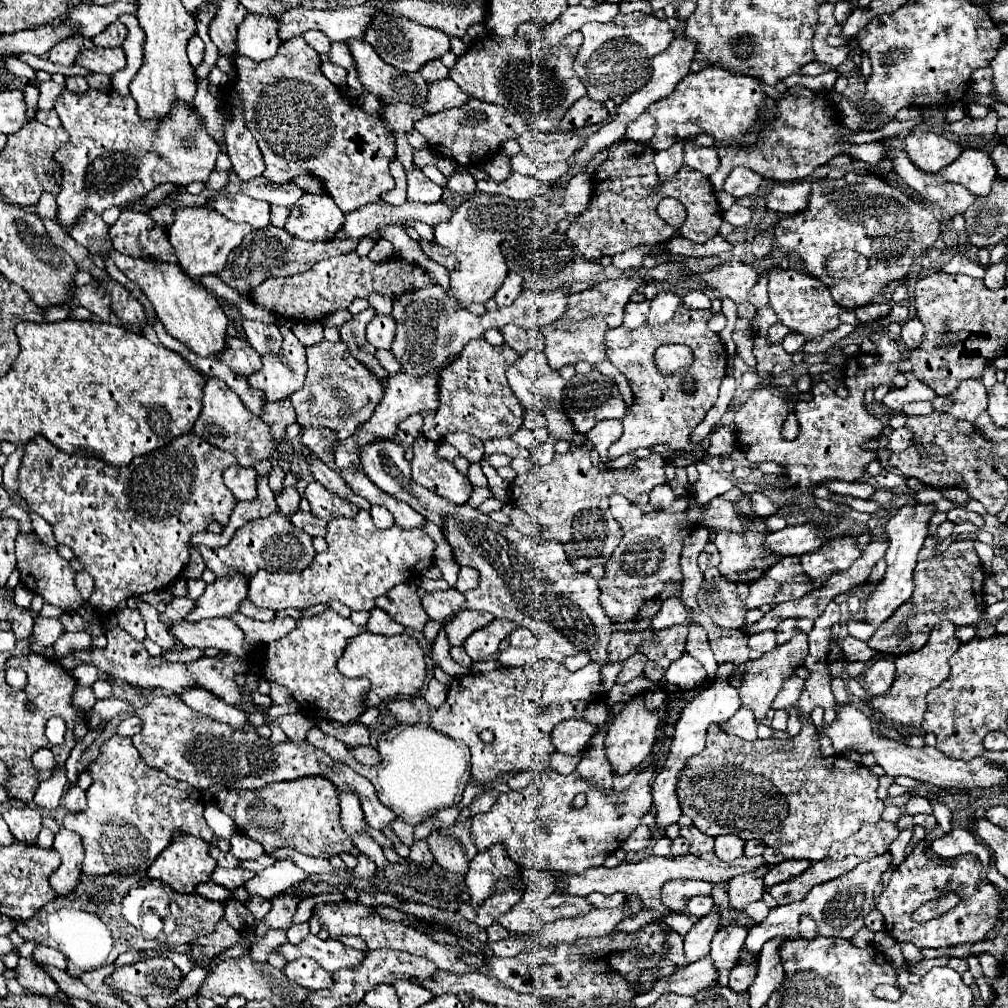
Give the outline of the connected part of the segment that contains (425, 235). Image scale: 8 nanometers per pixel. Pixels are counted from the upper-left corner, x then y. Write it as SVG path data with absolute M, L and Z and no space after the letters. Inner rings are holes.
M406 221L404 226L416 229L420 238L423 240L432 241L434 239L433 228L426 223L421 223L420 221Z

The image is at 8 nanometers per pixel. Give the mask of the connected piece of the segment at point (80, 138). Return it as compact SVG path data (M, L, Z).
M89 89L85 95L73 95L69 91L63 91L63 97L55 101L55 111L69 133L69 143L55 153L55 159L63 167L61 193L57 195L57 223L65 231L69 231L85 211L101 215L113 205L127 205L153 191L157 185L167 183L167 179L175 179L175 183L183 185L189 185L193 181L205 183L215 169L219 147L205 133L195 111L191 111L191 115L183 115L183 111L179 111L179 115L175 115L175 119L171 119L167 127L163 127L163 123L143 123L143 119L139 119L137 115L135 99L119 97L115 91L103 93L95 89Z

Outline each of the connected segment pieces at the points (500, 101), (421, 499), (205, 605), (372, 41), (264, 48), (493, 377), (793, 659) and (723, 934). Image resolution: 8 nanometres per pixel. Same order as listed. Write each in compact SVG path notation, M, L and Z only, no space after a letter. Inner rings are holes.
M573 31L553 47L539 47L535 43L529 43L521 35L487 35L473 41L467 53L461 55L457 59L457 65L449 71L449 77L459 85L465 95L493 105L501 105L511 113L527 119L535 129L549 133L555 131L555 127L561 123L573 103L587 95L585 85L573 69L573 59L581 43L581 31Z
M379 439L373 443L367 443L365 447L359 447L359 459L363 465L363 471L367 477L379 485L389 495L397 497L399 501L409 503L417 513L421 513L425 519L437 523L439 527L447 525L447 541L455 549L455 559L459 565L469 565L481 573L481 583L477 589L467 591L467 609L483 609L493 613L497 619L509 619L511 623L517 623L519 627L527 627L535 633L537 639L543 639L547 645L561 645L563 655L575 655L575 653L589 653L599 665L609 663L609 637L613 633L613 621L607 617L603 607L599 605L599 585L589 573L575 573L565 557L563 545L559 541L551 541L551 555L531 555L535 547L535 539L529 535L519 533L511 525L501 525L493 521L489 515L479 513L477 509L469 505L453 505L445 499L439 499L439 495L431 495L425 487L419 487L417 483L411 483L411 469L405 461L405 451L399 443L393 439Z
M241 575L217 577L213 585L207 585L205 593L197 599L193 611L185 621L195 623L207 617L229 617L239 611L239 605L247 597L247 581Z
M381 13L371 21L371 29L365 31L363 39L377 51L377 55L387 61L389 65L401 69L401 71L417 71L423 67L423 63L429 63L433 59L441 59L449 51L449 37L441 31L419 27L417 23L411 23L409 19Z
M251 13L237 29L235 53L251 57L253 61L265 61L275 55L279 43L281 41L277 37L277 23L269 17L257 17Z
M475 339L463 347L461 357L447 365L439 381L441 405L437 411L423 411L423 435L439 443L447 433L465 431L479 439L509 437L523 425L523 405L511 395L507 383L507 369L519 359L519 355L507 347L493 347L485 339Z
M797 631L793 635L793 639L789 639L787 643L775 647L773 653L767 653L755 661L747 661L745 663L745 675L743 675L743 683L739 687L739 693L741 693L741 705L745 707L751 707L755 711L755 719L763 721L765 713L771 709L771 703L775 699L775 695L779 693L781 685L795 675L795 669L799 669L805 661L809 653L809 639L807 639L807 633L805 631Z
M729 925L729 927L719 929L713 935L709 955L715 963L715 967L719 969L719 977L713 985L721 985L721 987L727 985L729 971L737 965L737 957L745 943L745 937L747 937L747 927L743 927L743 925Z

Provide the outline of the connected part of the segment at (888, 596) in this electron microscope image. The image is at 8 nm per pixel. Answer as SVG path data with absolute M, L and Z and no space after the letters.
M905 505L903 509L899 509L887 523L887 539L889 539L889 549L885 553L885 561L887 561L887 573L885 577L875 585L875 589L869 593L867 603L865 603L865 617L863 621L867 625L879 627L887 617L891 617L891 613L905 603L915 585L913 585L913 570L916 567L919 551L923 546L927 533L927 523L931 519L931 515L935 513L935 509L931 505Z

